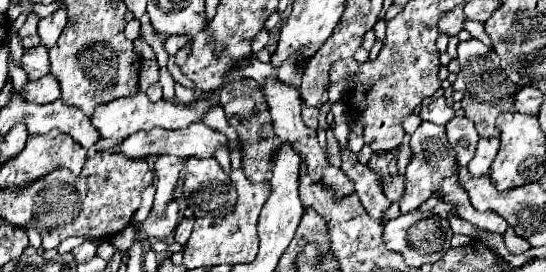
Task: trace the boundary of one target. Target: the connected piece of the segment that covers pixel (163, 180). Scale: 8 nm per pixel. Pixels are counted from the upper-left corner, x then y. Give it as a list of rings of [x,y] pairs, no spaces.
[[[157,156],[155,160],[155,174],[157,174],[157,194],[155,194],[155,206],[151,210],[151,214],[159,214],[163,212],[163,208],[167,206],[167,202],[171,202],[173,198],[173,190],[175,184],[179,180],[183,168],[183,158],[179,156]]]

